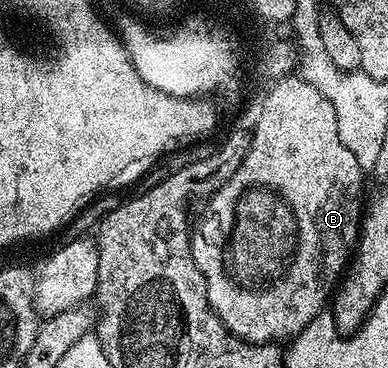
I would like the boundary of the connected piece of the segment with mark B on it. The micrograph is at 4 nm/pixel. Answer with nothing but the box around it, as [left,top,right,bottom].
[190,78,366,344]

